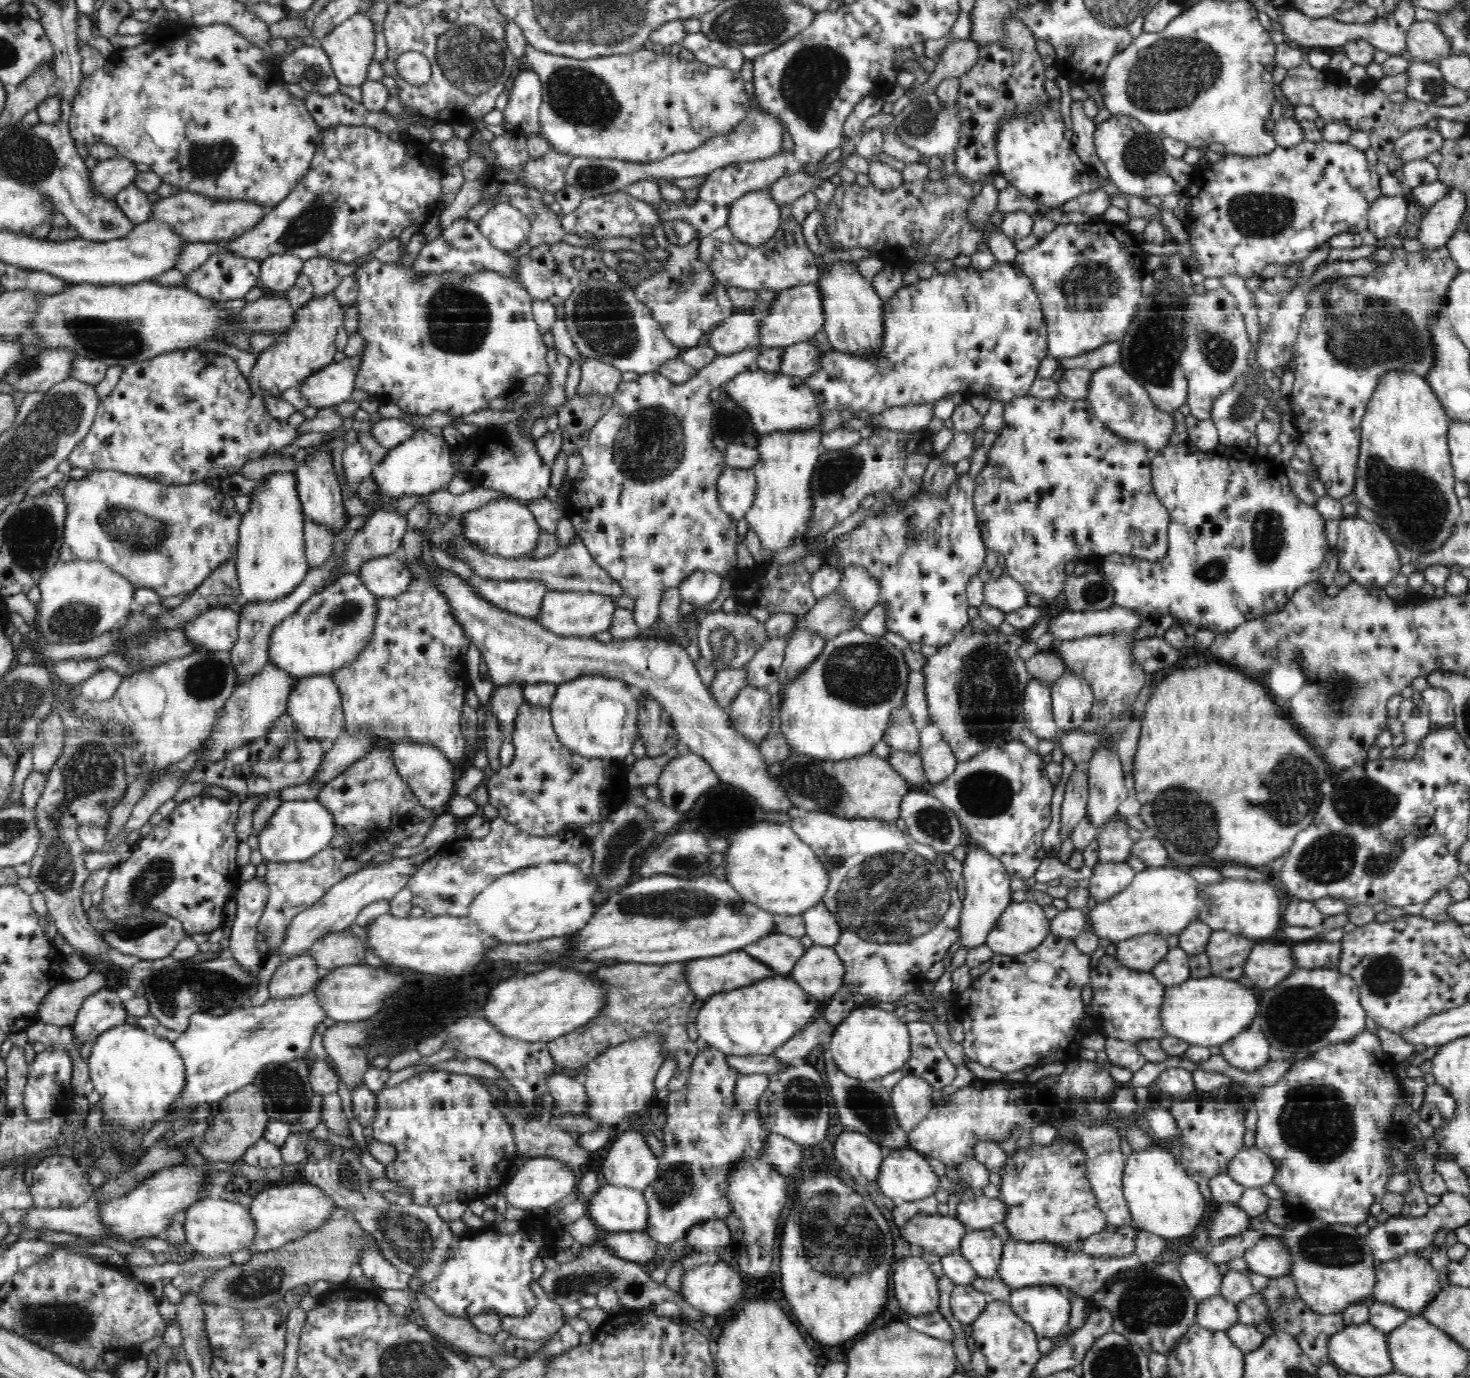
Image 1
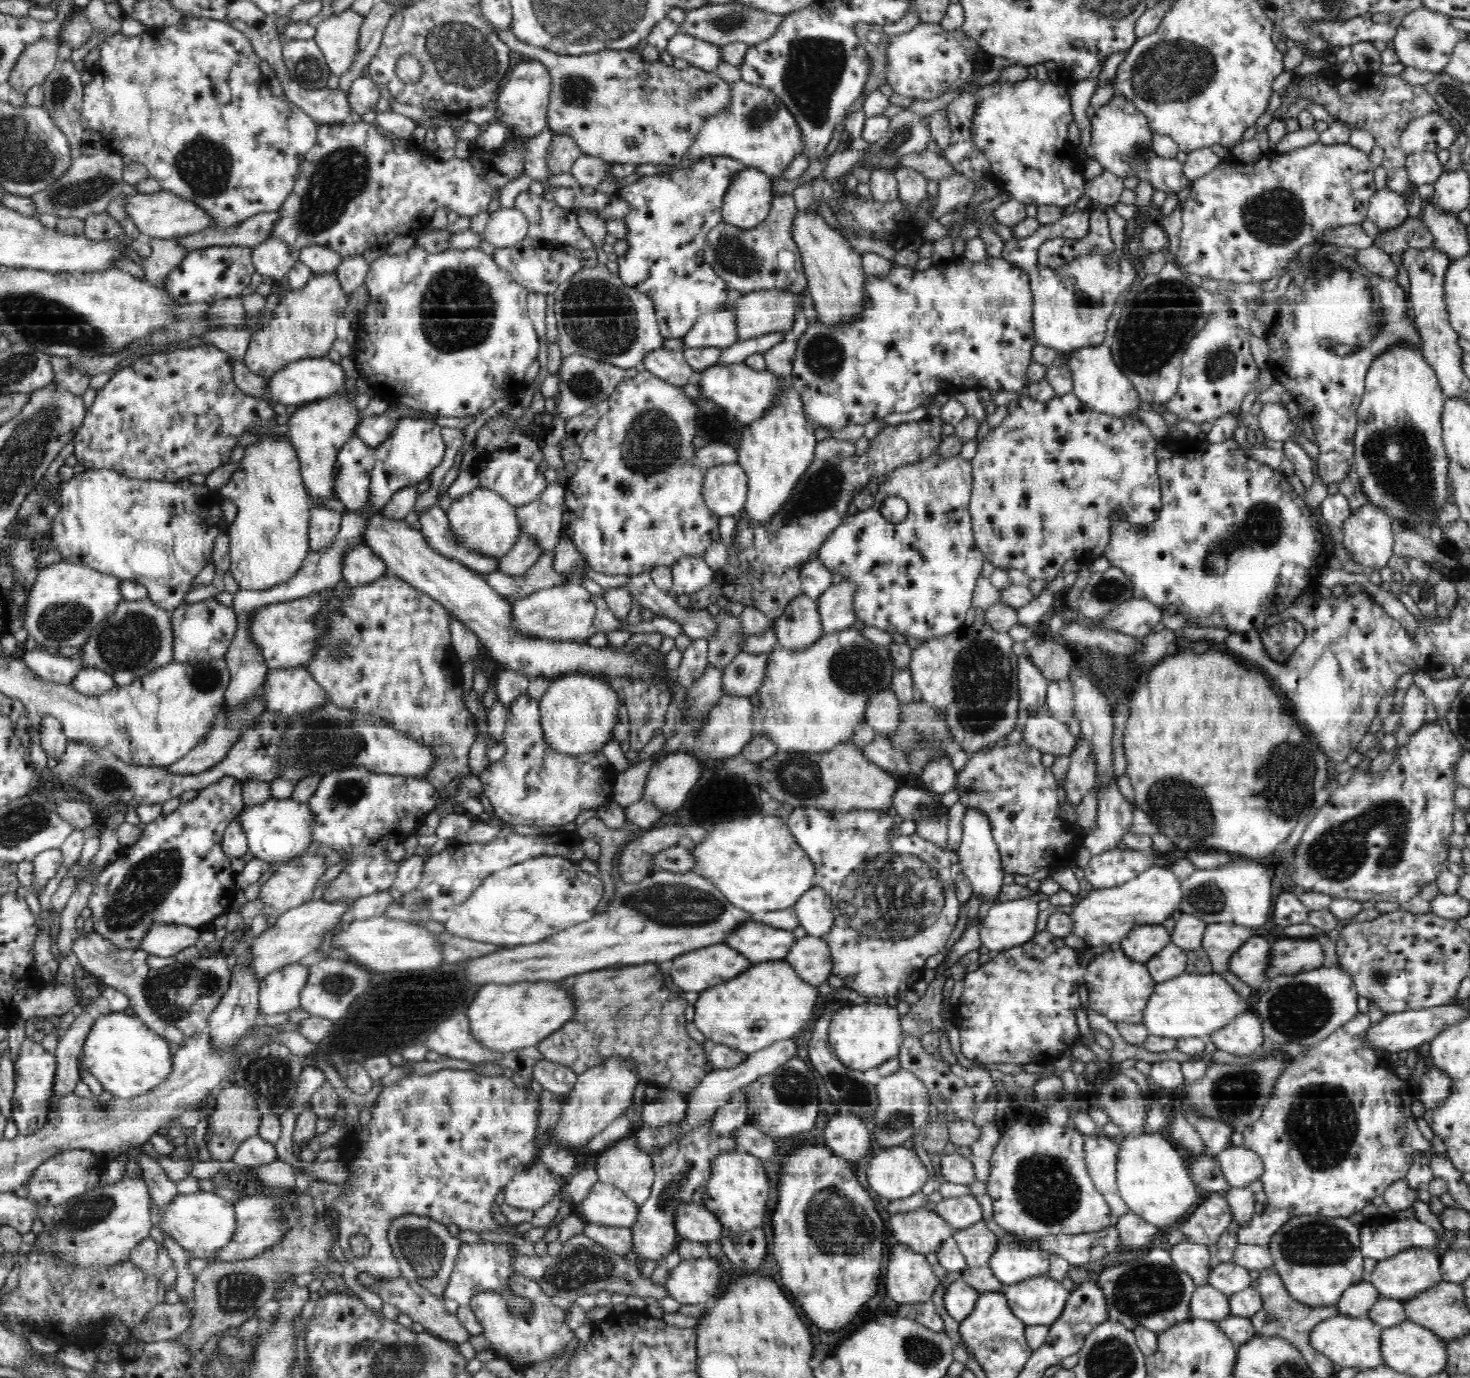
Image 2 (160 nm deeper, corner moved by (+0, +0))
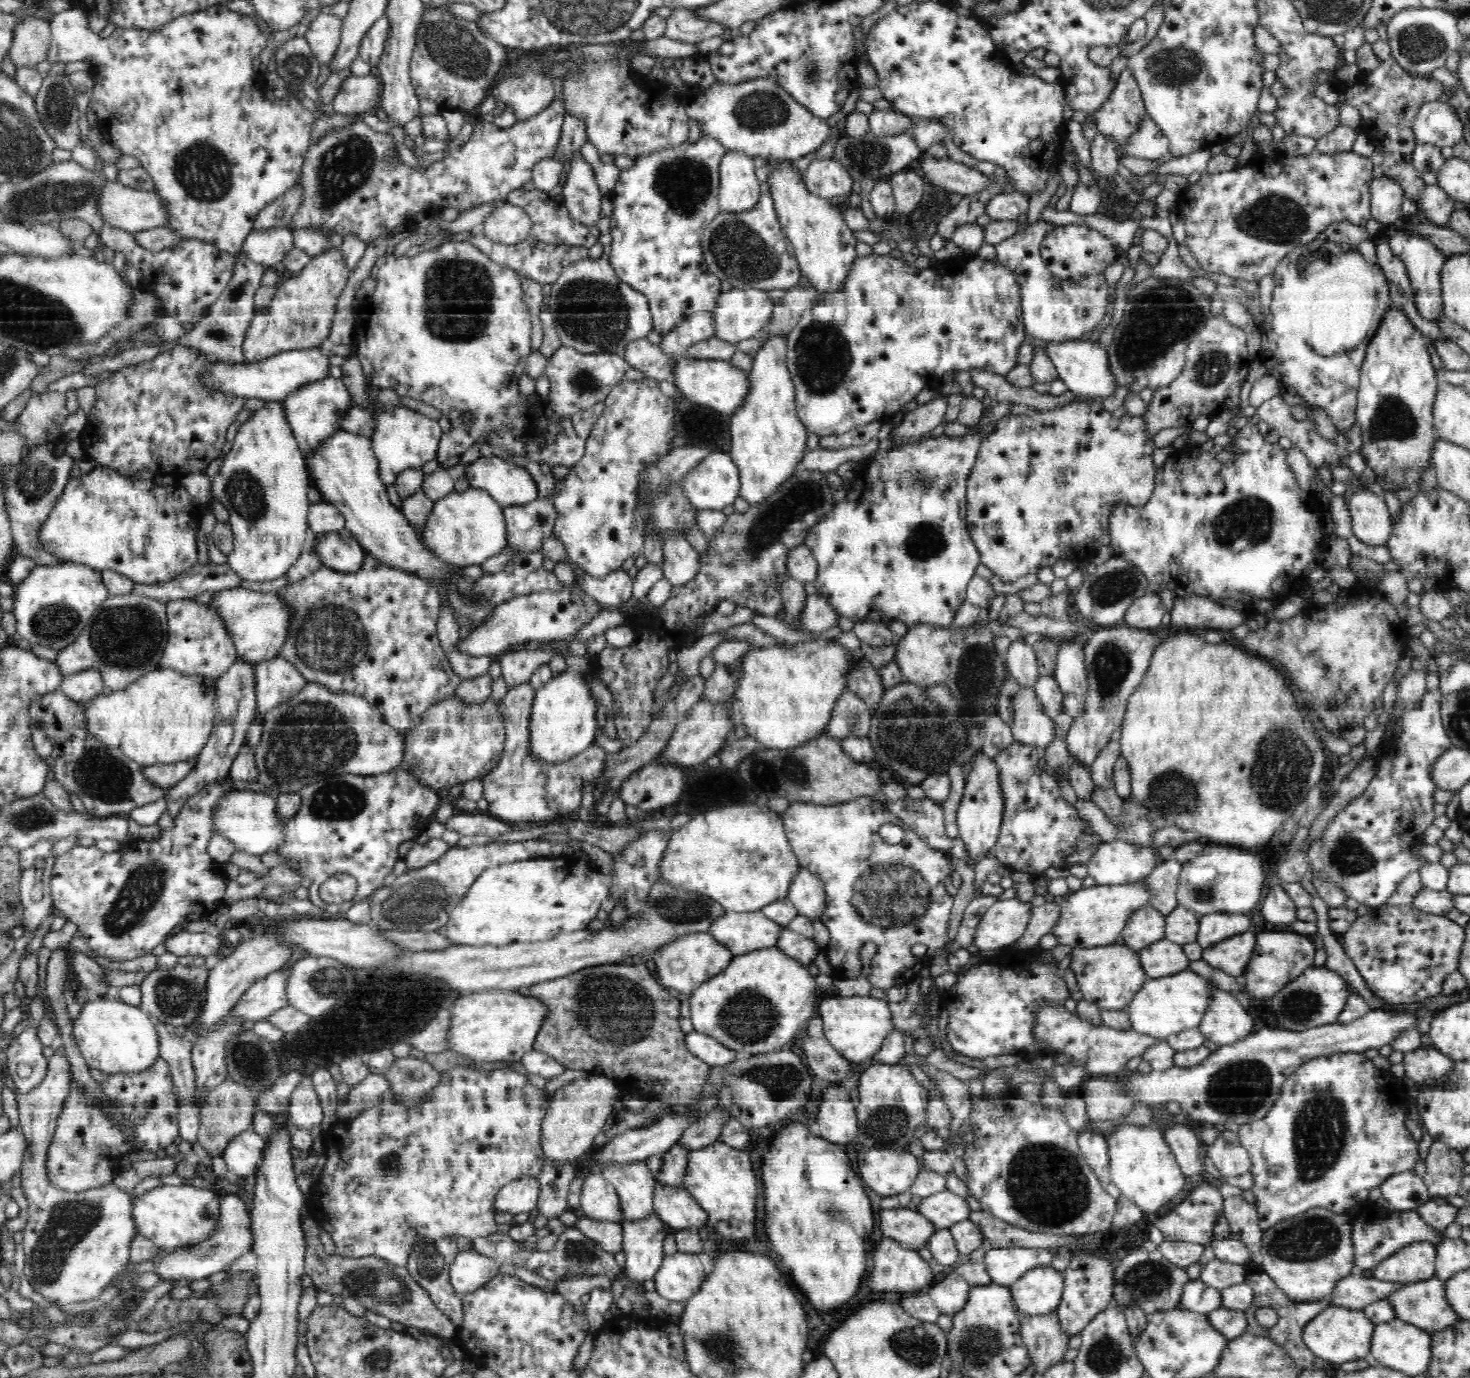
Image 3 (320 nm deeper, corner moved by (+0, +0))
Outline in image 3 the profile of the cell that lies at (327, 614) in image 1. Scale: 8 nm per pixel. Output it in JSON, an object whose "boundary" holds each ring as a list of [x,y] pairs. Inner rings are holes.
{"boundary":[[[242,587],[219,590],[209,604],[214,605],[218,609],[218,613],[222,615],[226,621],[226,627],[231,635],[231,639],[235,643],[237,650],[237,658],[244,662],[262,663],[267,660],[278,658],[279,650],[286,636],[288,636],[289,624],[291,621],[291,608],[274,593],[264,593],[249,590]]]}

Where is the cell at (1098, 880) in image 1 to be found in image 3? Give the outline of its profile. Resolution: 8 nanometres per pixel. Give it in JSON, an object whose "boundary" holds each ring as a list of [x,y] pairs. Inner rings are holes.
{"boundary":[[[1119,839],[1100,844],[1096,850],[1086,865],[1086,872],[1098,885],[1140,881],[1160,862],[1154,850]]]}

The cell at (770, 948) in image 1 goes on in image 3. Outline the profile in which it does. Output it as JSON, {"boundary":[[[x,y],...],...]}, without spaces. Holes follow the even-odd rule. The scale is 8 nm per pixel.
{"boundary":[[[727,911],[715,920],[709,933],[732,954],[741,955],[777,946],[782,925],[770,920],[762,911]]]}

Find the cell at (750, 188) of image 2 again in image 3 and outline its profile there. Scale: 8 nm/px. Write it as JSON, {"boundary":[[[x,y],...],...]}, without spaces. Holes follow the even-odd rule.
{"boundary":[[[725,151],[719,164],[718,200],[722,212],[742,214],[758,206],[762,194],[754,174],[756,162],[741,152]]]}

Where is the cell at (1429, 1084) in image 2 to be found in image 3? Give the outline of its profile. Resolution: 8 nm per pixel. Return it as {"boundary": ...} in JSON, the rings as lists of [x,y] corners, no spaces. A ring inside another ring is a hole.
{"boundary":[[[1420,1045],[1416,1050],[1403,1052],[1403,1061],[1399,1065],[1403,1074],[1428,1088],[1442,1082],[1450,1074],[1454,1062],[1448,1055],[1441,1054],[1433,1045]]]}

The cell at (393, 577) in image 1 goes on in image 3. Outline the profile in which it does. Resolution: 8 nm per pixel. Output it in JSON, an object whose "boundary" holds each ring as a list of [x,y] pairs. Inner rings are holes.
{"boundary":[[[346,527],[341,531],[312,536],[309,544],[326,568],[346,573],[362,568],[365,549]]]}

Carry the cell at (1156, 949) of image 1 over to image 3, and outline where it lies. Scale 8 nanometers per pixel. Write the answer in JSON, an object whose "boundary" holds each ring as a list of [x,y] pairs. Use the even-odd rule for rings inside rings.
{"boundary":[[[1152,906],[1138,910],[1127,920],[1121,932],[1124,944],[1138,952],[1165,938],[1165,916]]]}

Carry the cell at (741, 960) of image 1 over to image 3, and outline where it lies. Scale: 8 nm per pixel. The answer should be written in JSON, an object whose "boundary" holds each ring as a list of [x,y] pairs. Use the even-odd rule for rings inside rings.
{"boundary":[[[709,931],[702,934],[688,934],[672,942],[668,952],[660,952],[660,956],[653,956],[656,966],[657,982],[678,996],[687,997],[722,971],[728,968],[734,954],[721,942],[718,942]]]}

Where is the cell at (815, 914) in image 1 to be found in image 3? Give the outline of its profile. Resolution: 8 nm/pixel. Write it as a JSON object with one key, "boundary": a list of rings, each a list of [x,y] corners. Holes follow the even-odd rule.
{"boundary":[[[802,866],[792,879],[787,897],[796,906],[798,914],[807,916],[811,922],[819,919],[826,906],[825,888],[821,878]]]}

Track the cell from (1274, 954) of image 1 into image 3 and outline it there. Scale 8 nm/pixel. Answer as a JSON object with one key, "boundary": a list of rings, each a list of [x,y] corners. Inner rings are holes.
{"boundary":[[[1251,930],[1236,935],[1210,950],[1204,950],[1202,960],[1208,962],[1214,969],[1222,970],[1232,976],[1240,978],[1247,970],[1252,951],[1255,950],[1255,933]]]}

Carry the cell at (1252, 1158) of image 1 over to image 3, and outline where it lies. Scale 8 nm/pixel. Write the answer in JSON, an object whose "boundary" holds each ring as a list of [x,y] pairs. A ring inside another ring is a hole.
{"boundary":[[[1222,1137],[1214,1143],[1202,1146],[1203,1155],[1207,1156],[1220,1174],[1226,1179],[1228,1176],[1240,1176],[1249,1172],[1251,1156],[1249,1150],[1239,1142],[1230,1143]]]}

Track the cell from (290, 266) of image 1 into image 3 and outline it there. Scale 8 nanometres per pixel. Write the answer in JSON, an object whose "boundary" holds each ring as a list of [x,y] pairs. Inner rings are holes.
{"boundary":[[[287,226],[270,230],[253,229],[244,240],[241,253],[262,267],[281,268],[283,260],[294,247],[293,232]]]}

